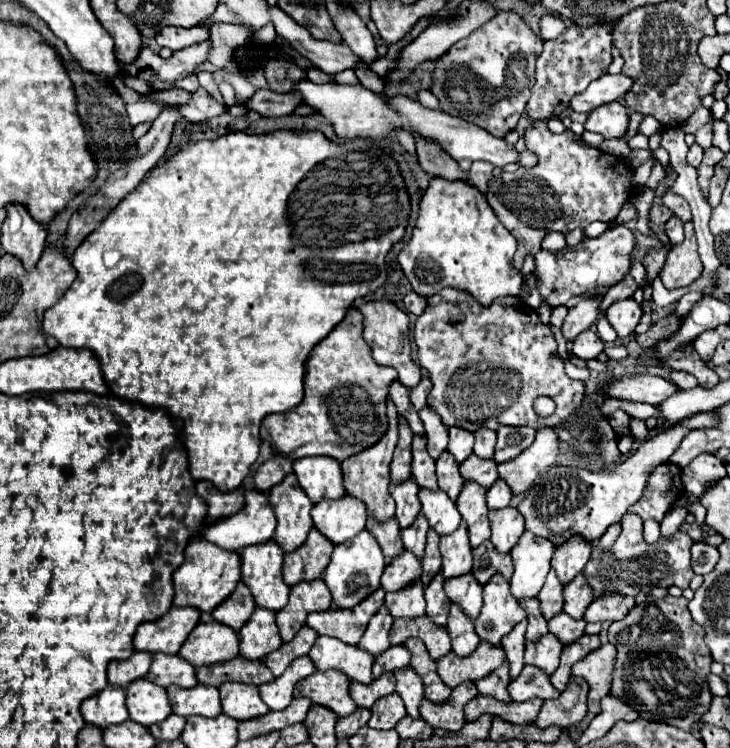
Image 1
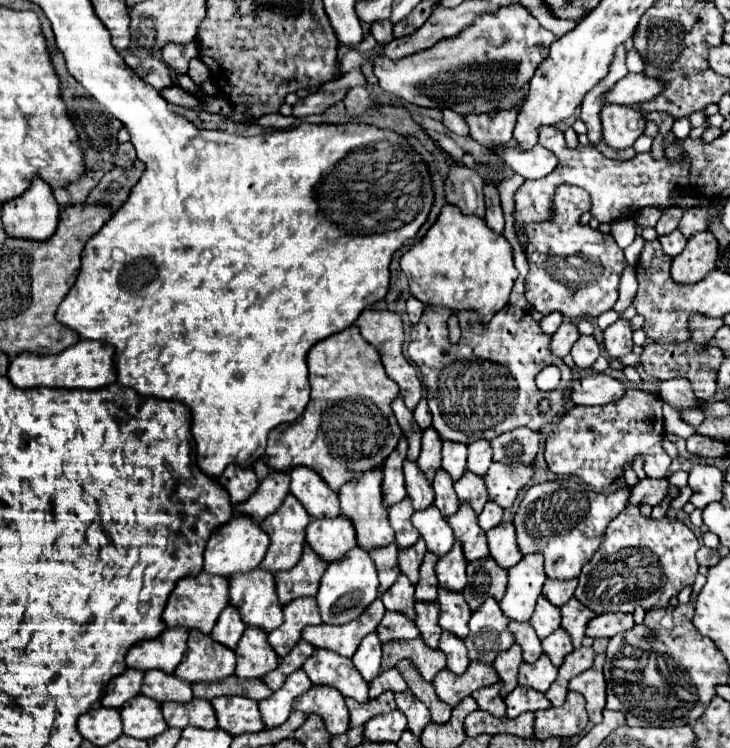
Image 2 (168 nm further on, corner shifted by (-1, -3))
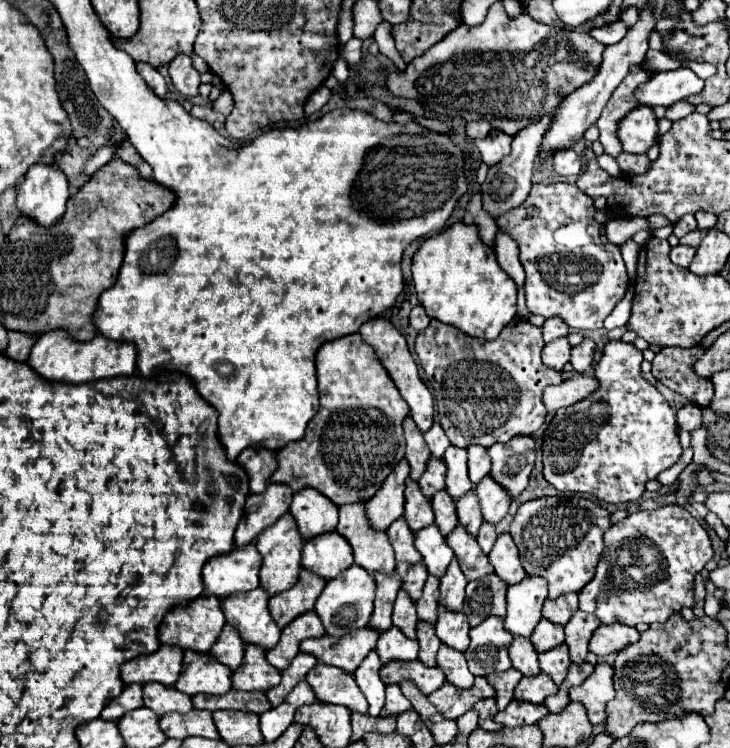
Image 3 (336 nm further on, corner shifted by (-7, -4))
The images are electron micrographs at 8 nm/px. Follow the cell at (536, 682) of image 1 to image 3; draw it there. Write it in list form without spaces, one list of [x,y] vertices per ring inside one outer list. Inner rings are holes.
[[[512,699],[510,705],[494,717],[494,721],[502,723],[504,727],[532,725],[532,723],[538,723],[538,719],[542,719],[546,713],[548,713],[548,709],[542,703],[540,705],[528,705],[528,701]]]

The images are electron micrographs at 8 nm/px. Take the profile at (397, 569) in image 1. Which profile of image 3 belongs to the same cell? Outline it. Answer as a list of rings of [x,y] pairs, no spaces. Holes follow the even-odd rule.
[[[400,589],[396,603],[394,603],[394,613],[392,613],[392,623],[408,637],[416,639],[416,607],[414,601],[408,597],[408,593],[404,589]]]

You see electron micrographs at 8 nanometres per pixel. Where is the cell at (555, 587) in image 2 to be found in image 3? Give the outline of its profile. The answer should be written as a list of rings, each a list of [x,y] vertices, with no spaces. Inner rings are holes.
[[[566,593],[564,597],[556,597],[556,601],[550,601],[550,597],[544,601],[542,617],[546,617],[552,623],[566,625],[568,619],[578,611],[578,595]]]

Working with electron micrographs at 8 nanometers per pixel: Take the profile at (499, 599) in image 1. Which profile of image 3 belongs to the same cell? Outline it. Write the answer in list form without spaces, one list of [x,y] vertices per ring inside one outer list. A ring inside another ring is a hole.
[[[488,617],[470,629],[470,647],[466,651],[472,675],[490,675],[492,671],[506,671],[512,667],[508,661],[508,645],[512,635],[504,629],[502,617]]]

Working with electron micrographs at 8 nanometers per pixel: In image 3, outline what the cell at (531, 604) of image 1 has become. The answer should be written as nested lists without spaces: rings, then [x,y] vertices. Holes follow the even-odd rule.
[[[514,637],[510,651],[510,659],[512,659],[512,667],[516,667],[518,671],[522,671],[522,675],[532,677],[540,673],[540,663],[538,663],[538,653],[536,649],[532,649],[530,639],[526,637]]]

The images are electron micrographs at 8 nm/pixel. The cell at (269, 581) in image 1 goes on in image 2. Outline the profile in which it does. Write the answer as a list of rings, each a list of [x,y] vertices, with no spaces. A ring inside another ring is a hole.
[[[256,568],[250,576],[230,580],[230,606],[240,612],[246,626],[272,632],[282,624],[282,606],[274,594],[274,574]]]

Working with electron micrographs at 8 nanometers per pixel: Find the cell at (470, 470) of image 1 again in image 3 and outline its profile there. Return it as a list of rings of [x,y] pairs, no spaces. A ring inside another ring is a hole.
[[[474,489],[468,491],[464,497],[460,497],[460,501],[456,501],[456,513],[460,525],[464,525],[470,535],[476,535],[482,525],[482,517],[480,517],[480,503],[476,501]]]

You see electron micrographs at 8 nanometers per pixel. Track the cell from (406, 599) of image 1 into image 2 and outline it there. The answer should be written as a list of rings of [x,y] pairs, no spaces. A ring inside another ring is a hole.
[[[386,612],[378,626],[378,638],[382,644],[414,640],[418,638],[418,628],[414,628],[414,622],[406,620],[406,616],[394,616],[394,612]]]

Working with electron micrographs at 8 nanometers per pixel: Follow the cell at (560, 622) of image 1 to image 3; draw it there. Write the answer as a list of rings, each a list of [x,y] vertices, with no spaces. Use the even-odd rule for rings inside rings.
[[[558,645],[556,649],[550,649],[548,653],[540,653],[540,669],[548,673],[556,685],[560,685],[566,677],[566,671],[570,667],[570,657],[568,657],[568,645]]]

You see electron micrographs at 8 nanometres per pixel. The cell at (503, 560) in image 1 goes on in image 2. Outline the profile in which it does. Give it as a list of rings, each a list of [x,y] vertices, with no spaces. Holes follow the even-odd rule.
[[[492,558],[468,564],[466,572],[468,572],[468,584],[462,592],[472,612],[476,612],[486,598],[494,598],[498,602],[502,600],[506,592],[508,574],[498,564],[494,564]]]

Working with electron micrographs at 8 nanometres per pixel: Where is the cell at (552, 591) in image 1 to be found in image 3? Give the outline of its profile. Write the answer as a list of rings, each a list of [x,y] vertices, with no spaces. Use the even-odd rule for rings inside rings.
[[[542,617],[530,639],[532,639],[536,651],[554,649],[556,645],[560,645],[564,641],[564,627],[562,625],[552,625],[552,621]]]

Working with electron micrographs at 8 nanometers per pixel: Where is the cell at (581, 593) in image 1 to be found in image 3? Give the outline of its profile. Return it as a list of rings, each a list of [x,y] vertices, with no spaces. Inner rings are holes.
[[[576,611],[568,625],[564,627],[566,631],[566,645],[570,649],[570,659],[574,663],[584,663],[586,655],[588,655],[588,641],[594,633],[594,629],[600,627],[600,621],[596,621],[596,617],[584,613],[584,611]]]

